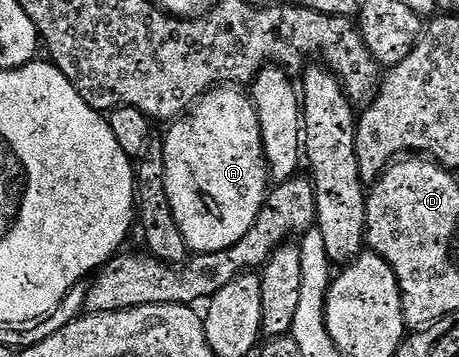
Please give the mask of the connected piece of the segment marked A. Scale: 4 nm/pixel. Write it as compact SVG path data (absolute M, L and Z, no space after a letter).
M215 89L206 92L189 112L169 124L170 132L162 139L164 149L164 173L166 174L166 188L168 189L168 201L172 205L172 213L176 213L176 225L180 225L180 233L184 233L184 241L187 248L194 253L216 253L227 251L258 219L260 209L264 205L268 194L268 172L266 169L266 154L262 148L262 134L260 133L260 121L258 120L257 106L249 94L241 95L238 89Z

